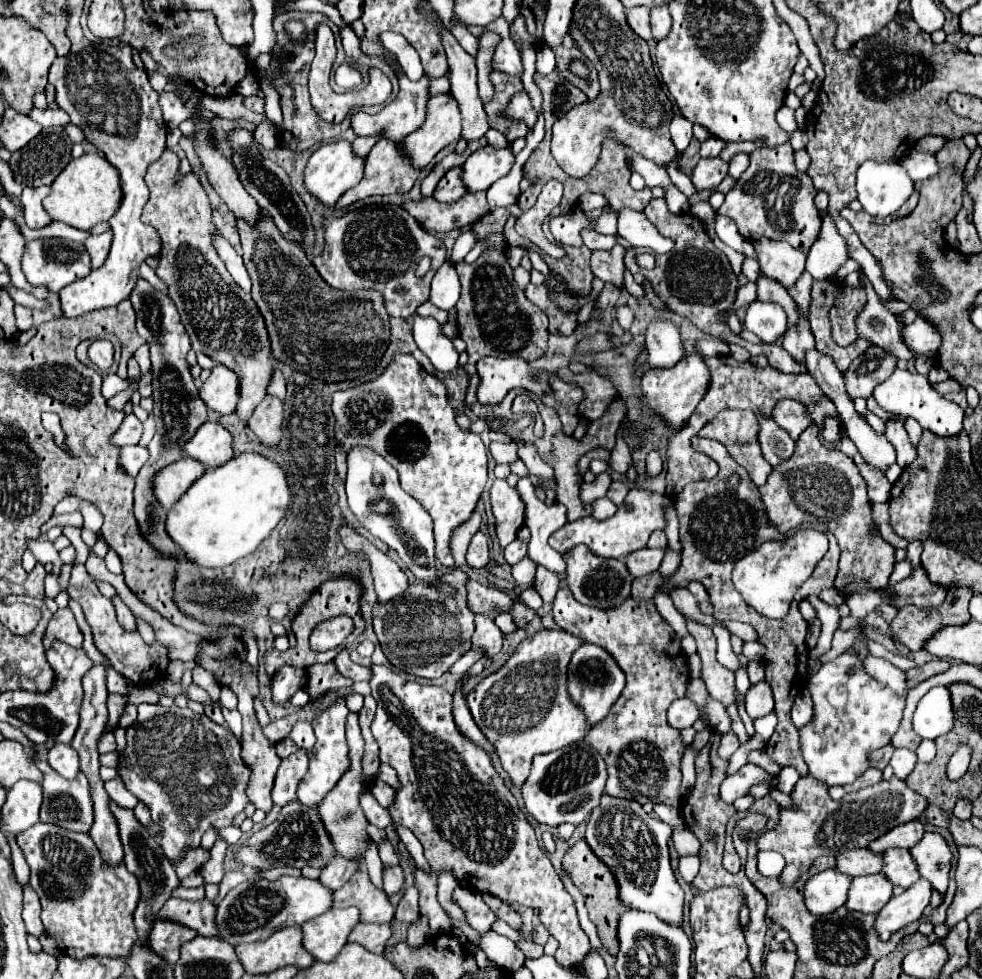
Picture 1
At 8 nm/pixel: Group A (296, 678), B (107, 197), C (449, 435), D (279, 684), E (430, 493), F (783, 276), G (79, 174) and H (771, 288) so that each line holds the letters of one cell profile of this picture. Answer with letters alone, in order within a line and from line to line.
A D
B G
C E
F
H

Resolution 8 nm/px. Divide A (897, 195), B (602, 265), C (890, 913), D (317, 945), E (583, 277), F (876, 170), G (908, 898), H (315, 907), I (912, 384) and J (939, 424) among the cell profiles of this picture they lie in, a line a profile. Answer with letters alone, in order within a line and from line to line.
A F
B
C G
D
E
H
I J

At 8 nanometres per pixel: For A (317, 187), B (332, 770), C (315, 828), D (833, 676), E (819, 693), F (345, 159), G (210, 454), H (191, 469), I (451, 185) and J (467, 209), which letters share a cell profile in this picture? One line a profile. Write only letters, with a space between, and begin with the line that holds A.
A F
B
C
D E
G
H
I
J

